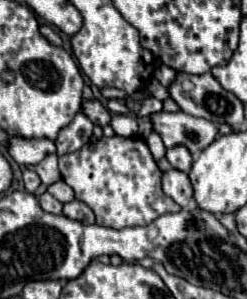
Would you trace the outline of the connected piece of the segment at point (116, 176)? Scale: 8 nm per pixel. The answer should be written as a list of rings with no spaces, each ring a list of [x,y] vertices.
[[[114,134],[112,138],[102,136],[100,140],[92,136],[80,150],[60,156],[58,168],[62,180],[74,190],[76,200],[94,210],[100,226],[116,230],[128,226],[148,226],[162,214],[180,212],[180,206],[162,192],[162,170],[154,162],[146,140],[140,136],[124,138]]]

